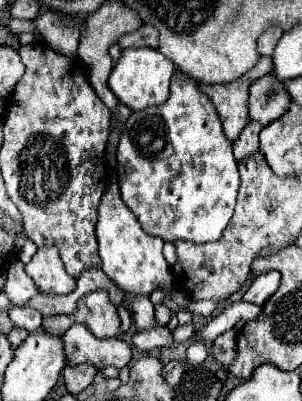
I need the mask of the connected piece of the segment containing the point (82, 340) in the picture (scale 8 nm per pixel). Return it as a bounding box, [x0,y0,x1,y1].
[63,325,133,369]

